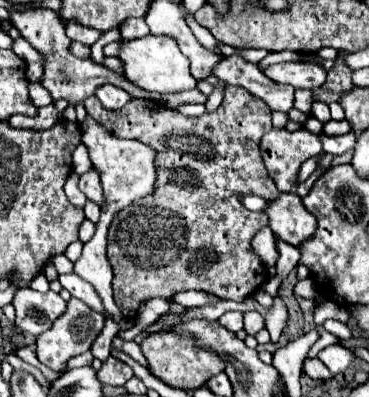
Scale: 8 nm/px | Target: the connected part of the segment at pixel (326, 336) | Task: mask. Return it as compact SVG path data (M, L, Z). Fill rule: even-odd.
M316 326L316 330L318 330L320 338L318 338L318 342L316 342L316 344L310 348L310 352L308 352L308 358L310 358L310 356L316 356L316 354L318 354L322 348L326 348L326 346L330 346L330 344L336 344L336 342L338 342L334 334L326 332L326 328L322 328L322 326Z

